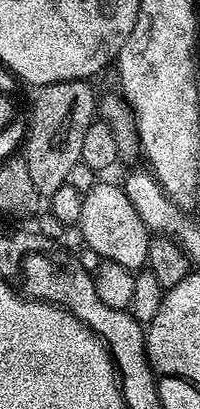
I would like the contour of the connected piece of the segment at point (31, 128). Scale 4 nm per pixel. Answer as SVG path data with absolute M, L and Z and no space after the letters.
M63 80L57 84L45 84L37 91L40 93L37 94L36 101L32 104L32 113L28 116L28 137L24 140L22 157L28 163L31 181L41 197L52 196L54 190L73 179L72 171L81 167L82 138L98 116L98 95L96 96L90 85L88 80Z

